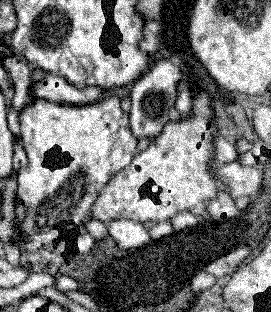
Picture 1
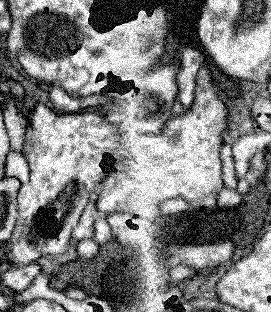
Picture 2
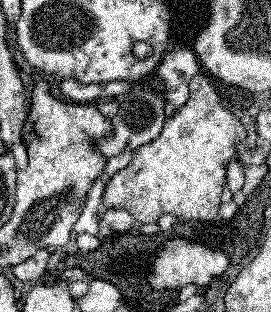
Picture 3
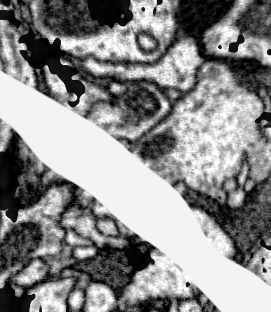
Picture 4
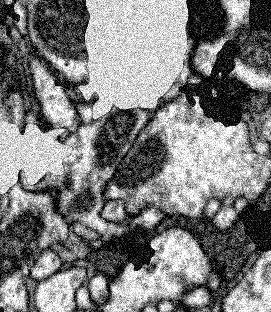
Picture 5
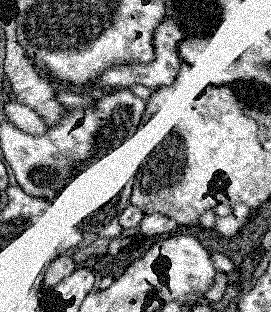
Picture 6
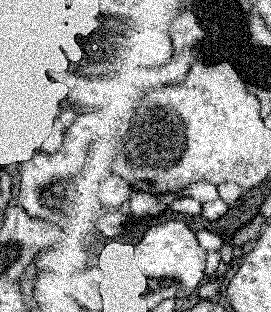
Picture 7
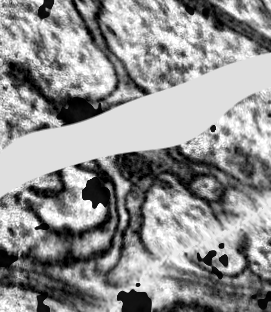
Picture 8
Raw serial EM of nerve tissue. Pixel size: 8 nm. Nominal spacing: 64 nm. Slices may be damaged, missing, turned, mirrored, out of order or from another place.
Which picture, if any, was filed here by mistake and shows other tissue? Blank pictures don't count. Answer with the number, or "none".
8

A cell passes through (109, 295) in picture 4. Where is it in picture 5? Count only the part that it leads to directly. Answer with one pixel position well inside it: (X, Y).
(98, 286)

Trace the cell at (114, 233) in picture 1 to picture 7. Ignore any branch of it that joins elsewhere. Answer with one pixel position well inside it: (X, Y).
(114, 193)

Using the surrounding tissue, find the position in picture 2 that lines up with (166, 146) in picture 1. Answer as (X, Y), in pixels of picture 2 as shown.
(170, 142)

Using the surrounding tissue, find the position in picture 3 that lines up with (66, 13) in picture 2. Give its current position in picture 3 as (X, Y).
(71, 4)

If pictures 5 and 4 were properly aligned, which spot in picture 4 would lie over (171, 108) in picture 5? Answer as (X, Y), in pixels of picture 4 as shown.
(185, 97)

